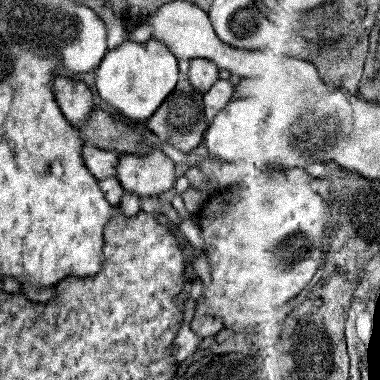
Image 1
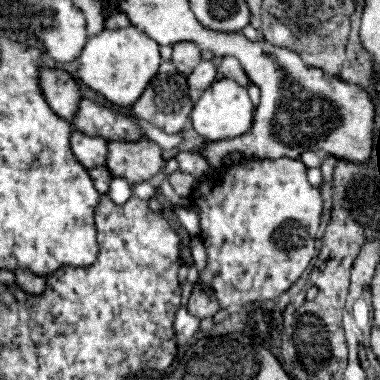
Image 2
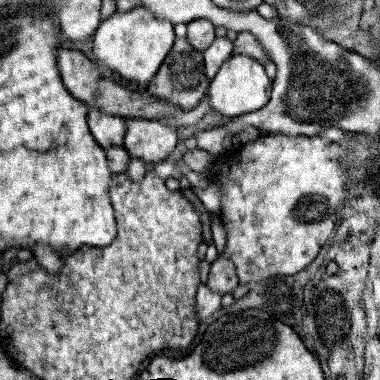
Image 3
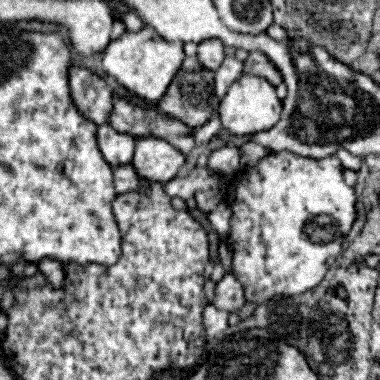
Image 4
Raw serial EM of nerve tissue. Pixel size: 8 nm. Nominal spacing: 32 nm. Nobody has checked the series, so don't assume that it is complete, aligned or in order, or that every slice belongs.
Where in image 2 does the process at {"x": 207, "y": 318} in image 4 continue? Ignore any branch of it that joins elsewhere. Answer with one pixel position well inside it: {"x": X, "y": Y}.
{"x": 185, "y": 326}

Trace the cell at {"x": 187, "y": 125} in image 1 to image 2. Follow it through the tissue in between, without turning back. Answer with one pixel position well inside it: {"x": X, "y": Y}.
{"x": 166, "y": 104}

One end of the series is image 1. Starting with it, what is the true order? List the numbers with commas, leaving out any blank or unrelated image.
1, 2, 3, 4

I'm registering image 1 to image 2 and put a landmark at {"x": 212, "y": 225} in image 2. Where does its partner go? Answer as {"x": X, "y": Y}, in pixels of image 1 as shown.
{"x": 220, "y": 243}

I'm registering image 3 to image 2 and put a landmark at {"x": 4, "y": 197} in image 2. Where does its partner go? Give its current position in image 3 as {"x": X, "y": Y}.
{"x": 21, "y": 178}

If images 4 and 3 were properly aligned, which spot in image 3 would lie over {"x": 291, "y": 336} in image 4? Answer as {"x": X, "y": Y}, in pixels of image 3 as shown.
{"x": 286, "y": 315}

